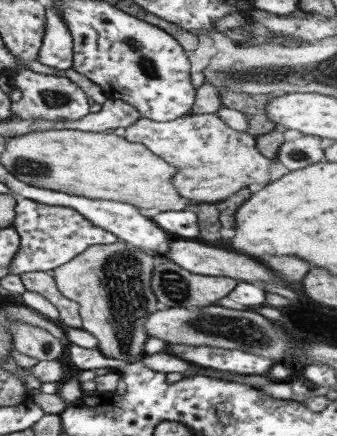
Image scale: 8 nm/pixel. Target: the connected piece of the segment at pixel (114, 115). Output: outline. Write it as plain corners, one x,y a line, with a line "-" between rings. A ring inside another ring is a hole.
106,98
98,111
86,113
78,120
62,120
52,125
50,121
38,121
43,130
66,129
82,132
105,132
105,130
130,126
141,114
130,104
116,98

